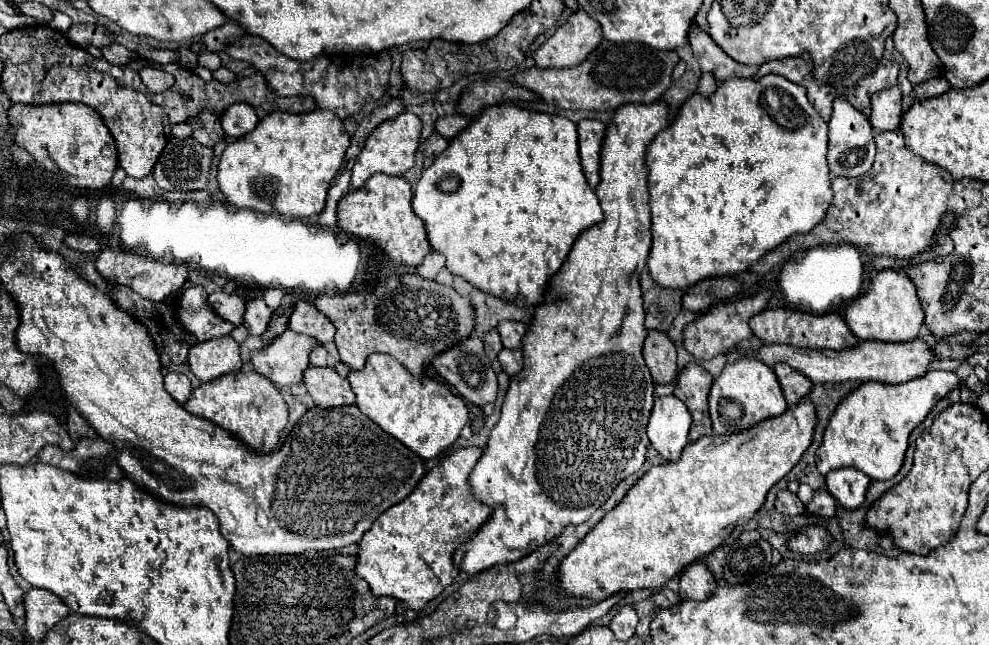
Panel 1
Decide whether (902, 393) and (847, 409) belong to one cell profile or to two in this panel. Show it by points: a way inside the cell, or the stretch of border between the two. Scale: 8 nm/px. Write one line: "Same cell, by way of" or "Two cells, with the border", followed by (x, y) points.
Same cell, by way of (861, 408)

